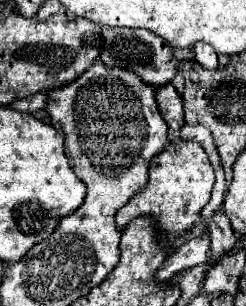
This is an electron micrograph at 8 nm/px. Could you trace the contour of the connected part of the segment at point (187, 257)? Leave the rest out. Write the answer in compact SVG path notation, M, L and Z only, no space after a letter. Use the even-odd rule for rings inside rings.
M208 234L200 236L200 238L192 238L190 242L180 244L166 258L166 262L160 266L160 270L156 272L156 280L164 282L164 280L170 280L172 276L176 276L178 272L184 272L184 270L200 266L200 264L208 264L208 260L210 260L208 252L210 252Z

